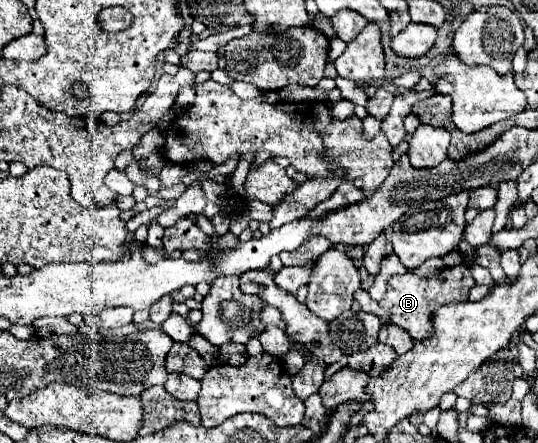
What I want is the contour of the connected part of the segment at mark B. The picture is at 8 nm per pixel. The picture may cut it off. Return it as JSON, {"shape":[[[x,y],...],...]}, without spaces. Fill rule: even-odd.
{"shape":[[[458,264],[458,266],[452,266],[452,268],[444,268],[440,276],[432,278],[421,278],[415,274],[394,276],[388,280],[388,290],[386,290],[384,298],[378,300],[378,302],[372,300],[369,293],[363,289],[355,292],[354,299],[360,302],[364,312],[376,314],[382,324],[400,326],[400,328],[408,330],[412,340],[420,342],[420,340],[426,340],[434,334],[432,314],[436,312],[436,308],[440,308],[440,306],[444,306],[452,300],[466,302],[472,286],[476,286],[476,282],[470,274],[470,266],[468,264]]]}

